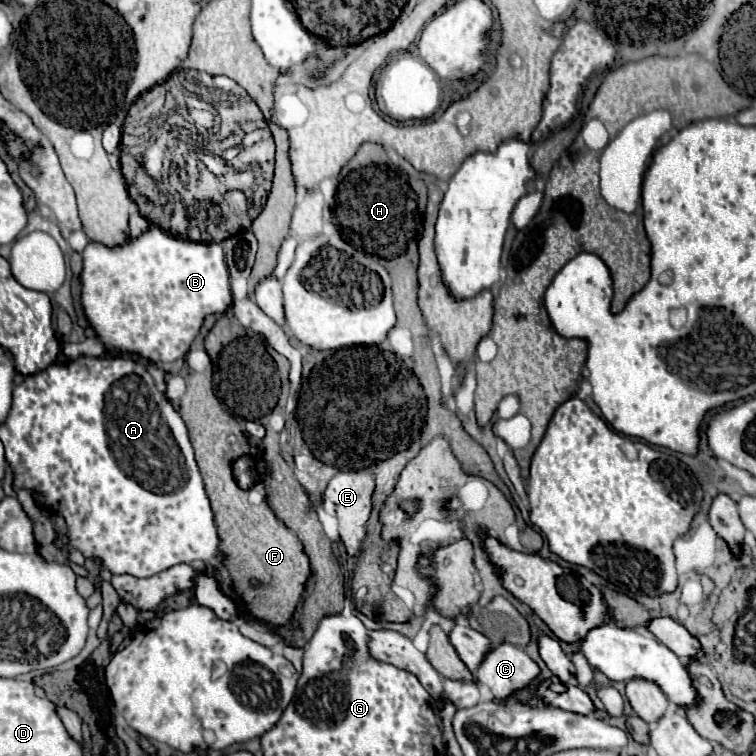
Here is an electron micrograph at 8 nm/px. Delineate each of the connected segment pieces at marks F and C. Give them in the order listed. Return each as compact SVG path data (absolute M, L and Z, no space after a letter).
M190 372L186 384L186 394L180 400L178 412L188 426L196 462L202 472L208 498L212 502L212 510L216 514L220 548L226 556L226 568L234 580L236 592L240 592L240 596L244 598L248 612L258 620L282 626L290 620L310 576L308 556L304 554L302 544L294 536L294 532L290 532L276 518L266 502L254 506L248 502L248 492L238 488L230 464L226 462L226 454L232 450L228 436L234 434L242 438L246 436L246 430L238 424L238 420L234 420L234 416L222 410L220 402L216 400L212 392L212 372Z
M508 642L492 646L492 650L486 652L482 664L474 672L476 680L486 684L496 700L504 700L514 690L522 690L538 674L540 668L524 654L524 650Z

